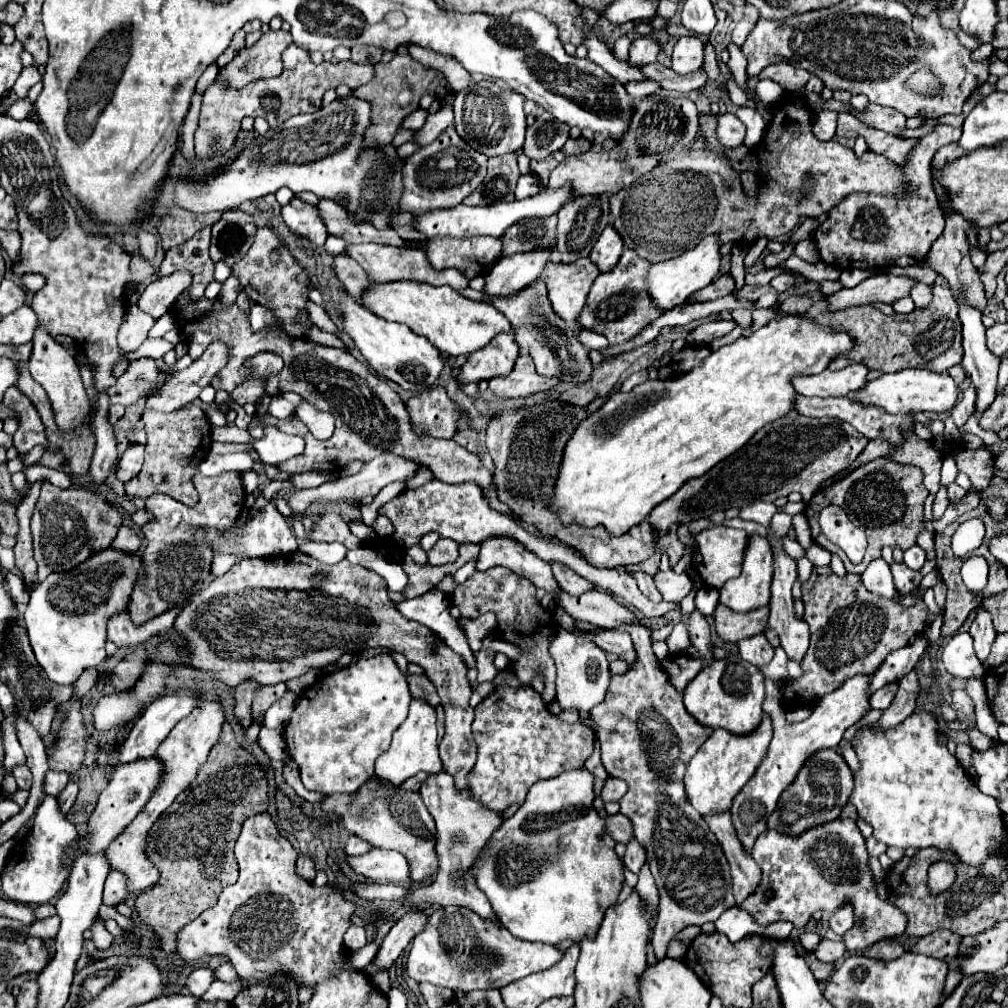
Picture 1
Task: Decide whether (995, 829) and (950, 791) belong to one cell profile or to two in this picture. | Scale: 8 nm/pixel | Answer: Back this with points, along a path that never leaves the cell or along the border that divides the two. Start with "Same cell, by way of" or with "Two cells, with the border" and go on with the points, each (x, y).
Same cell, by way of (981, 811)

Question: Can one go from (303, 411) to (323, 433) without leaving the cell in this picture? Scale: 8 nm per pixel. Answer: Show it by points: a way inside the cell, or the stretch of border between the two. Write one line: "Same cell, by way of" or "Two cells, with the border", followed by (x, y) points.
Same cell, by way of (316, 421)

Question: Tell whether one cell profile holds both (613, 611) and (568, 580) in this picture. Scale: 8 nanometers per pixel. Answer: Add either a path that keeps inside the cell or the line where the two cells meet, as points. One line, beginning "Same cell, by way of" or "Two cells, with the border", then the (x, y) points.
Two cells, with the border (562, 591), (567, 592), (567, 594), (571, 594), (571, 596), (582, 596), (585, 592), (590, 592), (591, 590), (596, 589)

